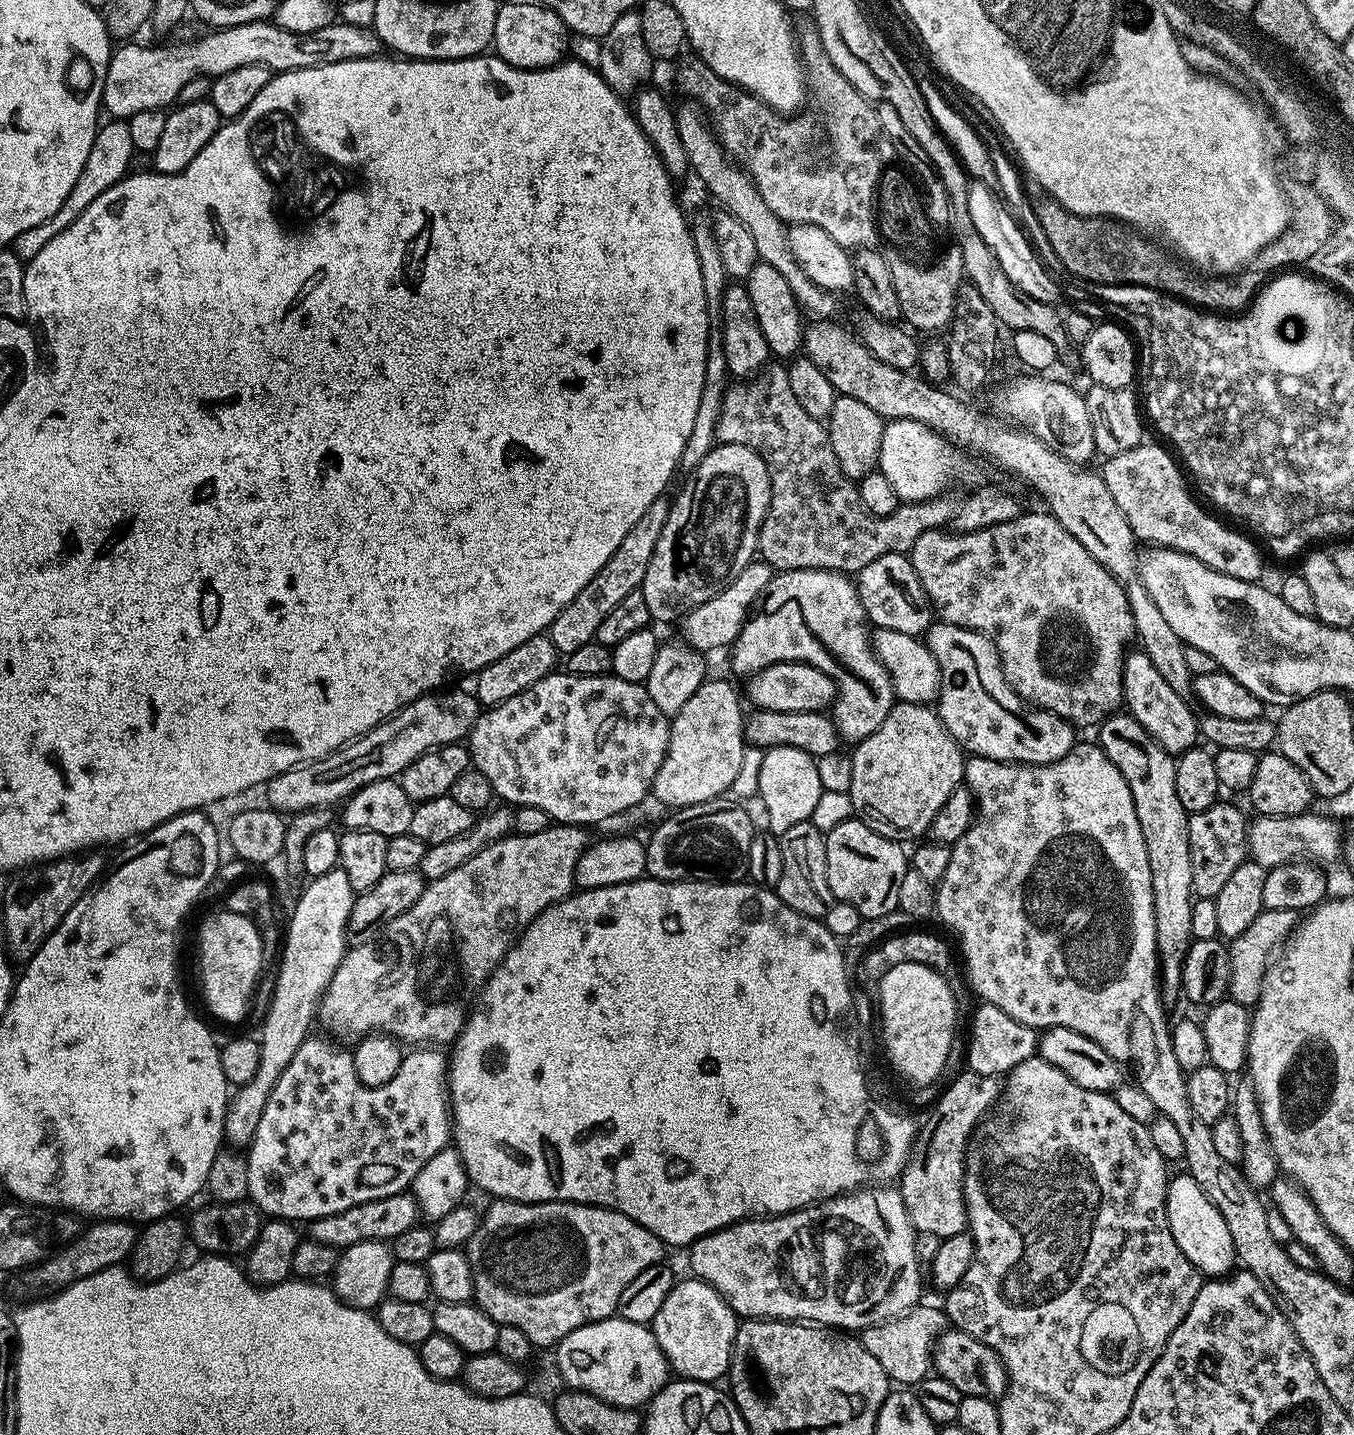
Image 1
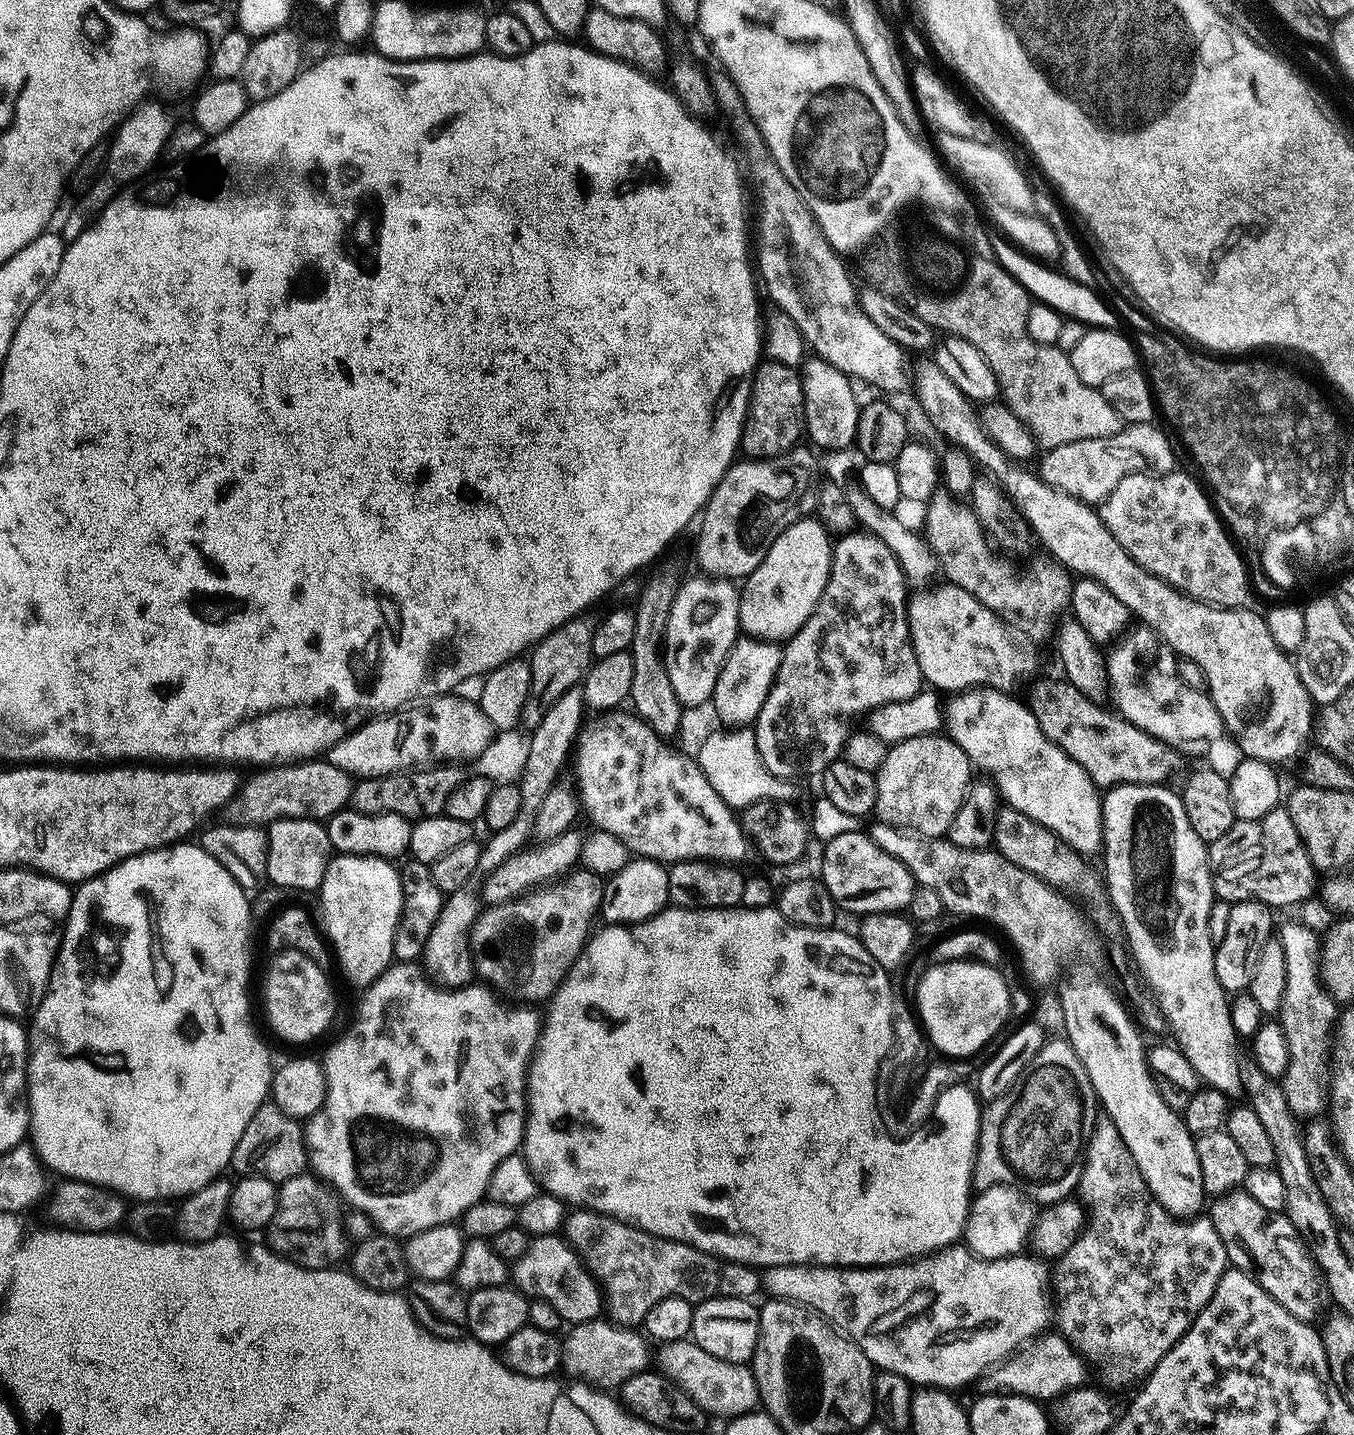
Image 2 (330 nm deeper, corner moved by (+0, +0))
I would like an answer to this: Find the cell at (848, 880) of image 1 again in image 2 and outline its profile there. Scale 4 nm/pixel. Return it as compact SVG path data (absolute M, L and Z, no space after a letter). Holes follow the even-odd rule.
M857 830L838 834L833 840L823 845L824 857L820 860L819 879L822 881L832 899L841 909L848 912L899 912L907 909L914 890L918 887L916 880L886 850L882 850L872 840L867 831Z

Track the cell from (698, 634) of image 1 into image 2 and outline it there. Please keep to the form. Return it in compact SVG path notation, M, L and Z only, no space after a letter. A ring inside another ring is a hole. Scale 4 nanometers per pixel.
M801 518L794 521L766 550L766 558L758 562L758 566L743 581L740 593L740 631L745 637L773 642L787 642L814 614L818 602L822 598L822 590L826 590L826 582L832 565L832 546L834 540L827 528L819 519Z

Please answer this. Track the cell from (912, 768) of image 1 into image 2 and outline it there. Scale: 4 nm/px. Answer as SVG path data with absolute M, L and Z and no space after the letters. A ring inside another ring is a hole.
M947 735L906 738L906 742L898 742L889 747L886 762L882 762L882 766L874 774L878 786L875 815L883 823L905 830L915 830L924 838L943 837L950 822L954 822L954 814L958 814L958 806L962 806L966 798L969 784L973 783L972 772L974 773L974 765L968 755L949 740Z

